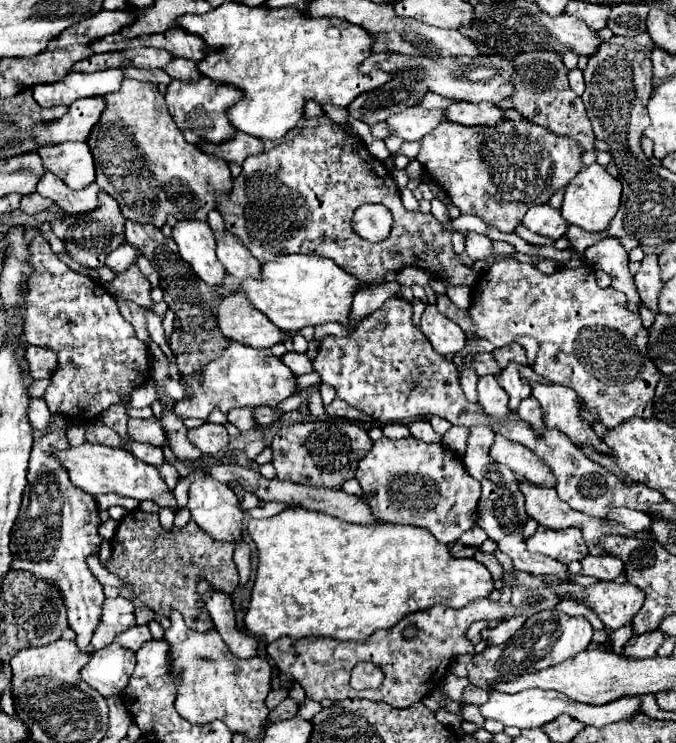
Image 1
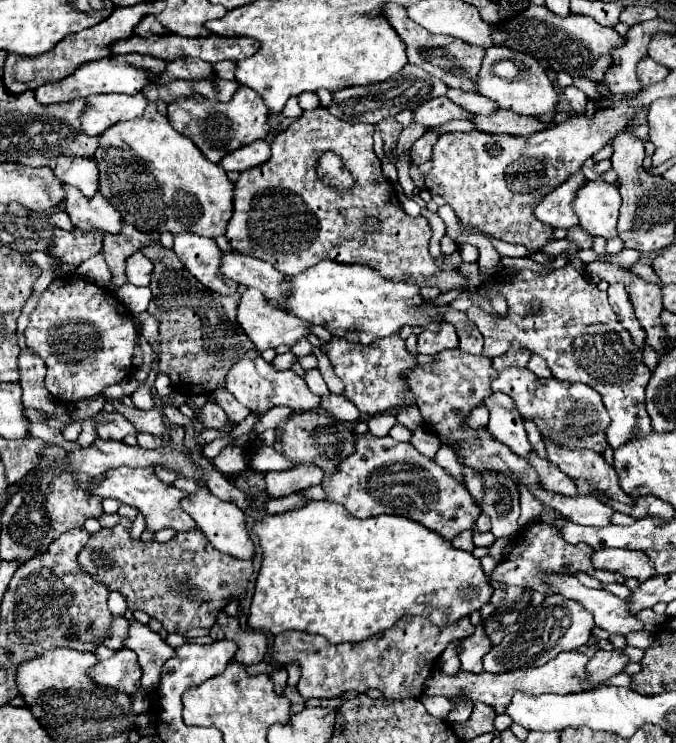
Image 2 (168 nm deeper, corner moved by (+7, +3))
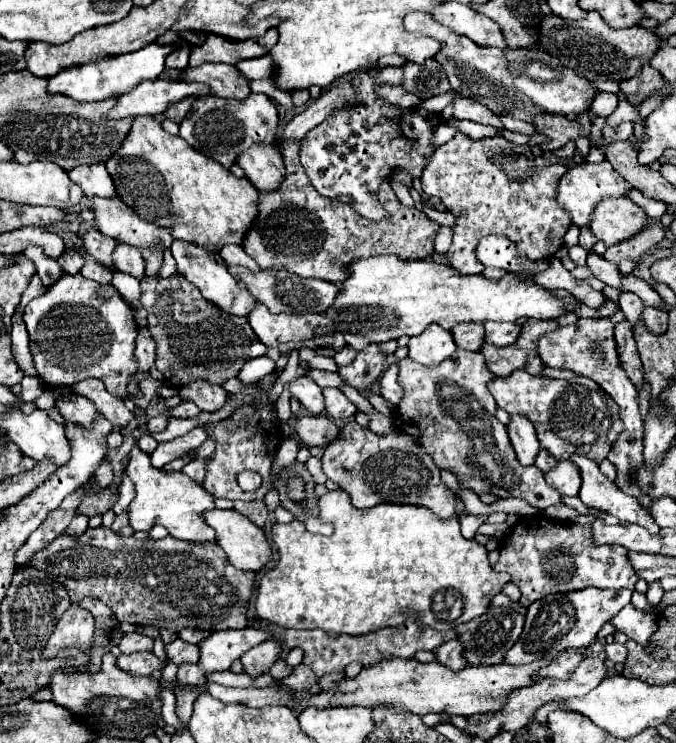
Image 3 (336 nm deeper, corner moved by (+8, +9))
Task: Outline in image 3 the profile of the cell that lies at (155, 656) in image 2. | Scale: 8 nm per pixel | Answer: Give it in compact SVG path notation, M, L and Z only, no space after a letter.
M175 639L175 641L167 643L167 645L165 645L165 651L167 651L167 657L169 657L173 663L177 663L177 665L183 663L183 661L195 663L195 661L199 659L199 649L197 649L197 645L189 645L189 643L181 641L181 639Z

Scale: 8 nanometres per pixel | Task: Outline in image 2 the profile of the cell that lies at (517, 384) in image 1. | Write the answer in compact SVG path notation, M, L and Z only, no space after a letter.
M512 367L504 369L504 373L498 373L498 377L492 381L492 391L510 395L522 417L534 421L538 425L540 435L554 441L560 447L568 449L586 447L600 455L608 447L606 429L610 425L610 417L602 403L600 393L594 391L590 385L568 383L560 379L540 379L528 369Z

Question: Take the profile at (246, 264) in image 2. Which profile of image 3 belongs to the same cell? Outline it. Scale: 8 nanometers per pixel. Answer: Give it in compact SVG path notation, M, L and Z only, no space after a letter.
M261 269L257 273L247 273L239 277L247 291L259 299L271 313L323 313L335 299L337 287L325 279L303 279L289 271L275 271L275 269Z

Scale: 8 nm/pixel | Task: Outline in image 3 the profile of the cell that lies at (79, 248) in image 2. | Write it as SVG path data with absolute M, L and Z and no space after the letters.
M71 247L71 249L67 249L67 251L59 257L61 269L63 269L65 273L69 273L69 275L79 273L79 269L83 267L83 263L85 263L85 257L83 257L83 249L81 249L81 247Z

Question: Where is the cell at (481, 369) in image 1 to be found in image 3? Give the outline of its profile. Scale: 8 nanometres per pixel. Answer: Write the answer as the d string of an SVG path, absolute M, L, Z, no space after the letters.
M457 349L439 365L421 365L413 359L399 361L399 383L405 389L395 425L411 435L441 469L457 473L459 483L475 493L493 493L497 497L521 497L537 509L561 505L561 495L547 485L543 473L531 465L523 467L515 459L515 451L507 437L507 429L495 417L495 399L487 391L487 383L495 375L487 369L481 351L471 353Z

